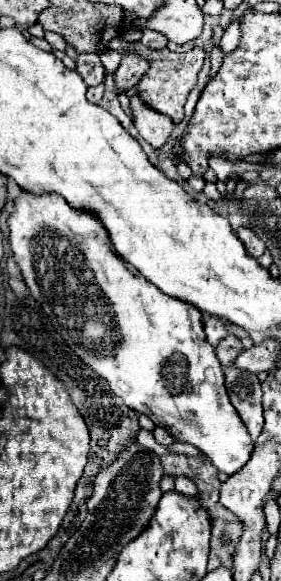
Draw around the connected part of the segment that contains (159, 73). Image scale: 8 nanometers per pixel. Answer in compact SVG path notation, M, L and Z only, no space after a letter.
M115 37L113 41L109 41L109 49L117 49L117 51L131 51L131 53L141 53L145 55L145 59L149 61L149 71L143 75L143 79L139 81L139 89L137 93L141 95L141 99L145 103L149 103L153 109L169 115L173 119L173 123L179 123L183 119L183 105L187 101L187 95L191 93L191 89L197 83L197 75L203 67L203 59L205 59L205 51L201 47L193 47L187 53L173 53L169 49L161 49L161 51L153 51L143 47L141 43L127 43L121 37Z

